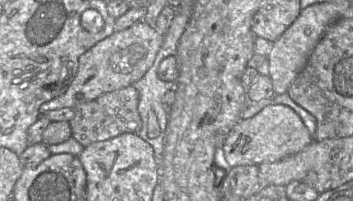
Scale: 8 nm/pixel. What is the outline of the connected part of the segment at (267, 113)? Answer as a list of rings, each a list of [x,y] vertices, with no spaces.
[[[270,104],[253,117],[240,119],[236,123],[225,139],[222,153],[216,154],[215,163],[221,167],[231,168],[276,162],[302,151],[313,140],[314,137],[292,108],[282,104]]]

